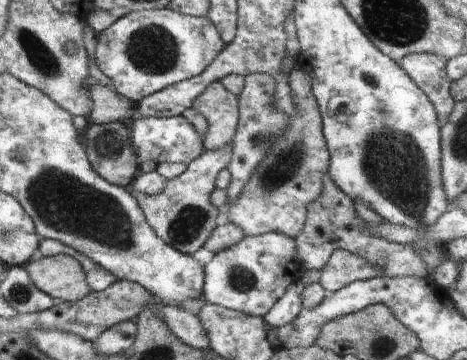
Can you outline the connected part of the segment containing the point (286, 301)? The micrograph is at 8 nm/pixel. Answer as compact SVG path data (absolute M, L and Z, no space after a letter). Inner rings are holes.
M300 278L286 288L284 296L264 316L268 328L282 328L298 318L303 307L300 294L304 287L304 282Z

